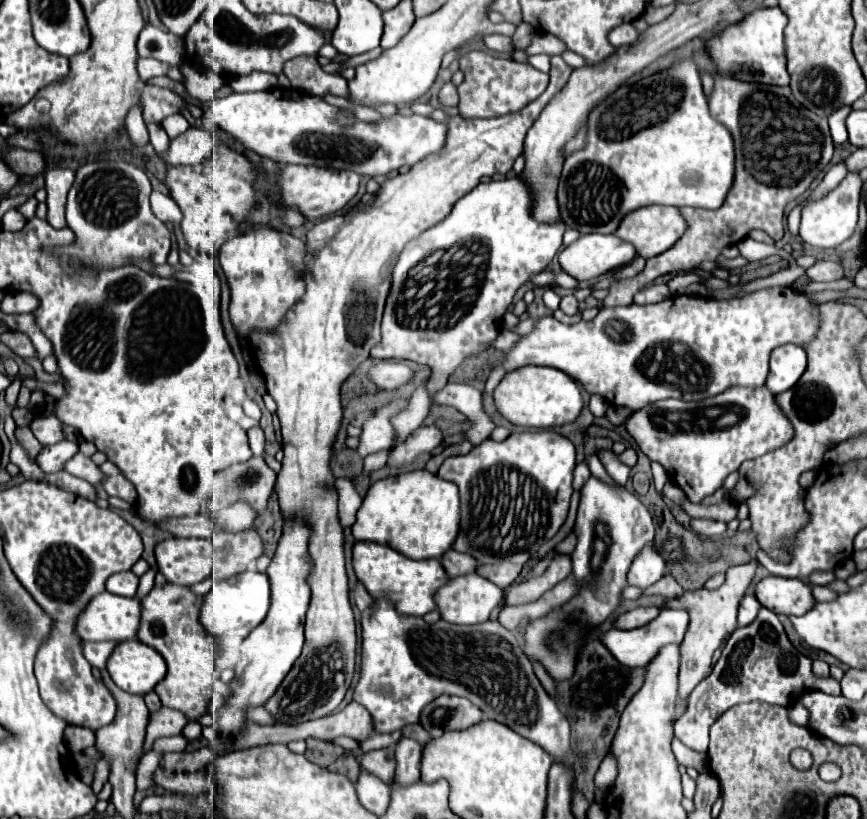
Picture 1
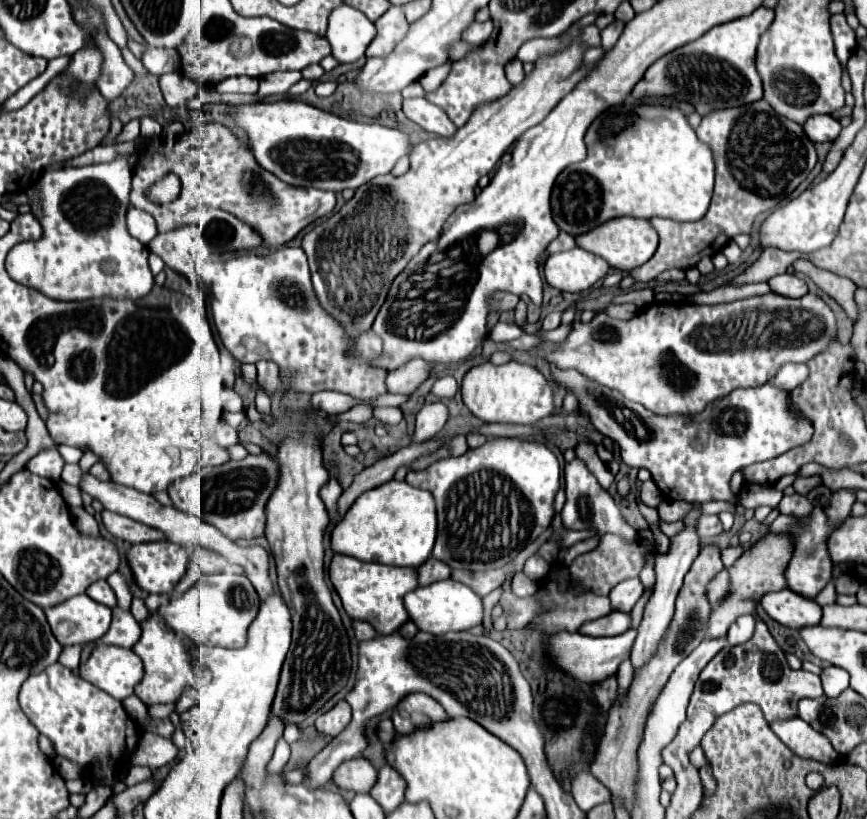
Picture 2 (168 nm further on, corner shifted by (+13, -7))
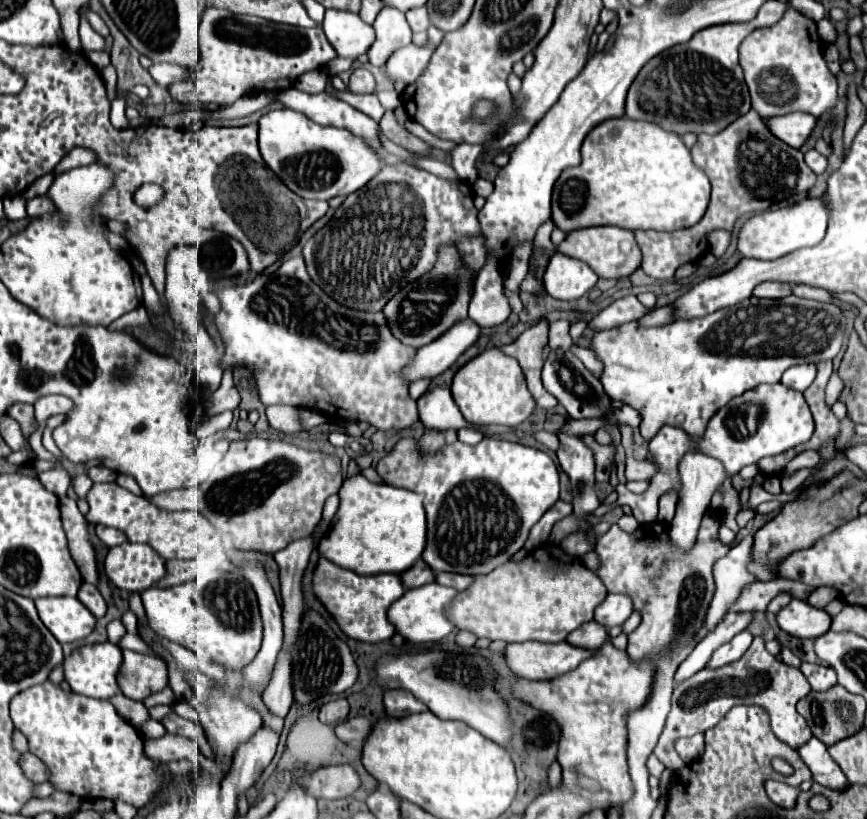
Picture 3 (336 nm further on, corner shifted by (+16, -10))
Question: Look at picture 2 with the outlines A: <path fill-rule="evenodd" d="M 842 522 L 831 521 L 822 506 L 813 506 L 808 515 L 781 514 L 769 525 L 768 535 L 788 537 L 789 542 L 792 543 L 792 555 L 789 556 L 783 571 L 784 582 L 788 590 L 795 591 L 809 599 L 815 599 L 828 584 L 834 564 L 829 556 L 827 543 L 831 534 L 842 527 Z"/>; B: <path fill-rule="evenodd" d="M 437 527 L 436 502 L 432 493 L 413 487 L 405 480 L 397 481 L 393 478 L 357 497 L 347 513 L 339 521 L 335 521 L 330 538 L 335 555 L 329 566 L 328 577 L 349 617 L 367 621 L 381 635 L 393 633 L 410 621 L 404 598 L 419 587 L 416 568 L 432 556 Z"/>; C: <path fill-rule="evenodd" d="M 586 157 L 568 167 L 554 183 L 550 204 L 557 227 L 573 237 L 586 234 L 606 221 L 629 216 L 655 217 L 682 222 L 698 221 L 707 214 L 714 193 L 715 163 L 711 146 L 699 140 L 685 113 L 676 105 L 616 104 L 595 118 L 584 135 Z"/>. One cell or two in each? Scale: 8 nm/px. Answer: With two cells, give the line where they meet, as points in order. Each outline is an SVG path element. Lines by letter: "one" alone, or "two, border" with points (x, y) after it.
A: one
B: two, border (335, 554), (349, 554), (366, 561), (398, 566), (413, 566), (415, 568)
C: one

